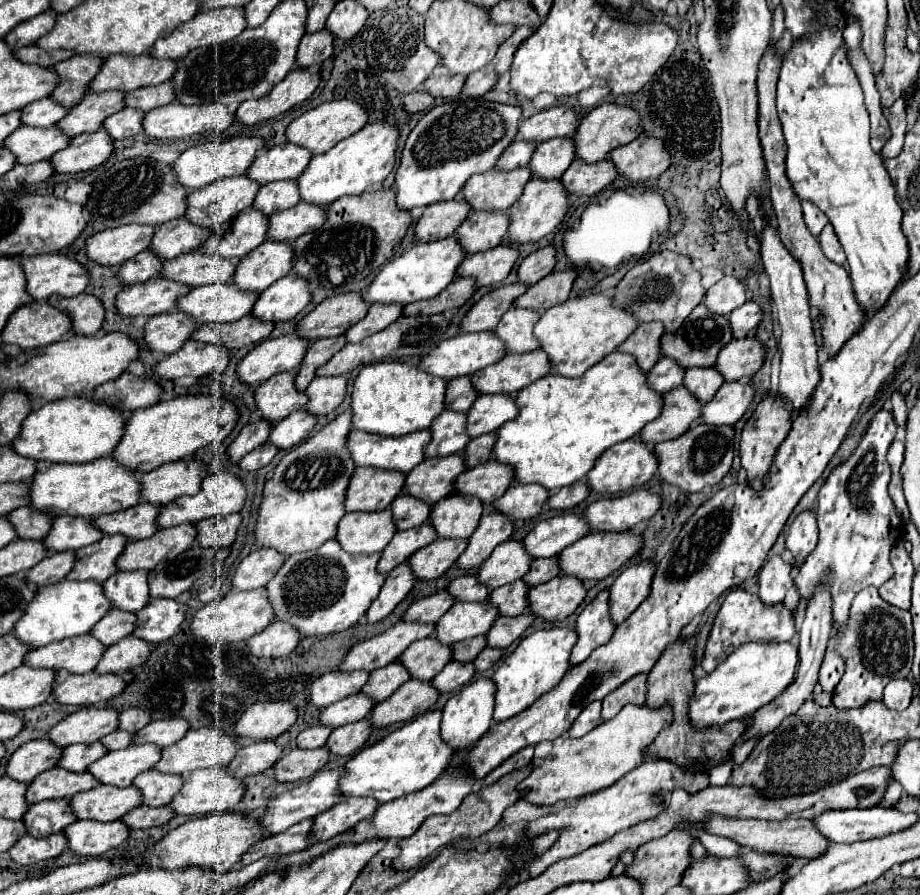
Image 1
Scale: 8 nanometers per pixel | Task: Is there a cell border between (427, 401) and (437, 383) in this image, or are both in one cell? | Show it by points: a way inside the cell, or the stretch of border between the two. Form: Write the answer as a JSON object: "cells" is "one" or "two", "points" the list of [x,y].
{"cells":"one","points":[[431,392]]}

